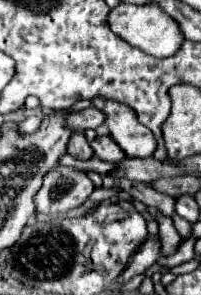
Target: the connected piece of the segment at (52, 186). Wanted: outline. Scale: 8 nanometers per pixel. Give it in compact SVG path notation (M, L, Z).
M55 165L47 171L41 189L35 193L35 207L39 213L59 215L81 205L93 189L95 185L83 171Z

